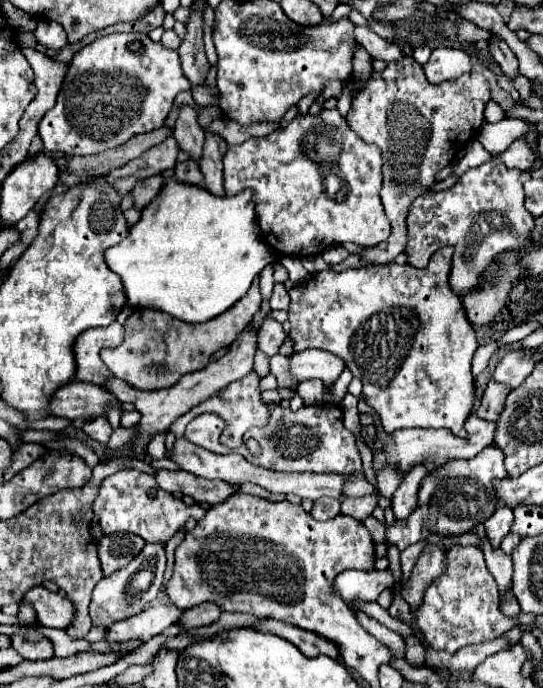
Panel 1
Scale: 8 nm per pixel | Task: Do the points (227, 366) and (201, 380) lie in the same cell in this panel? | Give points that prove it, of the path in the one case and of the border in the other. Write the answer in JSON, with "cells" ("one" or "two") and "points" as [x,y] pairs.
{"cells":"one","points":[[215,380]]}

